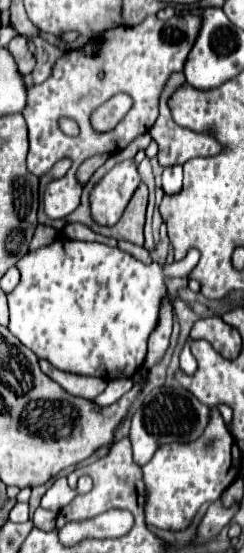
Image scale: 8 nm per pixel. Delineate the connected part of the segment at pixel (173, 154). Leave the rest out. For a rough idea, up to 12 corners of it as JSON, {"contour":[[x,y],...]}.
{"contour":[[176,71],[160,95],[160,115],[150,129],[162,167],[220,153],[212,133],[178,127],[168,97],[184,83]]}

